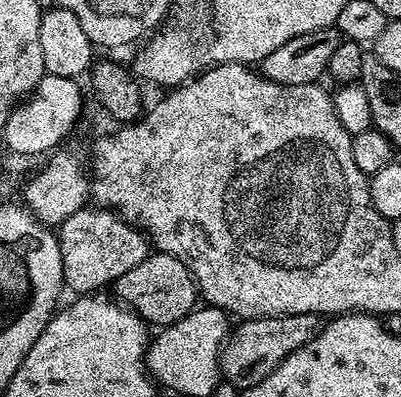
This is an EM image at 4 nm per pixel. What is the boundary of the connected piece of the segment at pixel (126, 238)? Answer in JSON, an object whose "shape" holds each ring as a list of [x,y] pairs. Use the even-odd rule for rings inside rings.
{"shape":[[[86,207],[80,209],[79,211],[75,211],[75,215],[71,215],[66,219],[63,224],[56,230],[57,242],[59,243],[59,251],[63,255],[63,275],[65,276],[65,284],[71,290],[74,289],[74,294],[77,295],[93,295],[98,291],[104,290],[101,289],[104,287],[112,286],[113,282],[119,279],[119,275],[127,275],[127,271],[131,271],[131,267],[139,267],[139,263],[143,263],[147,260],[151,255],[151,242],[142,230],[138,229],[136,225],[131,221],[125,220],[124,217],[121,216],[120,213],[111,210],[111,209],[103,209],[100,207]]]}

